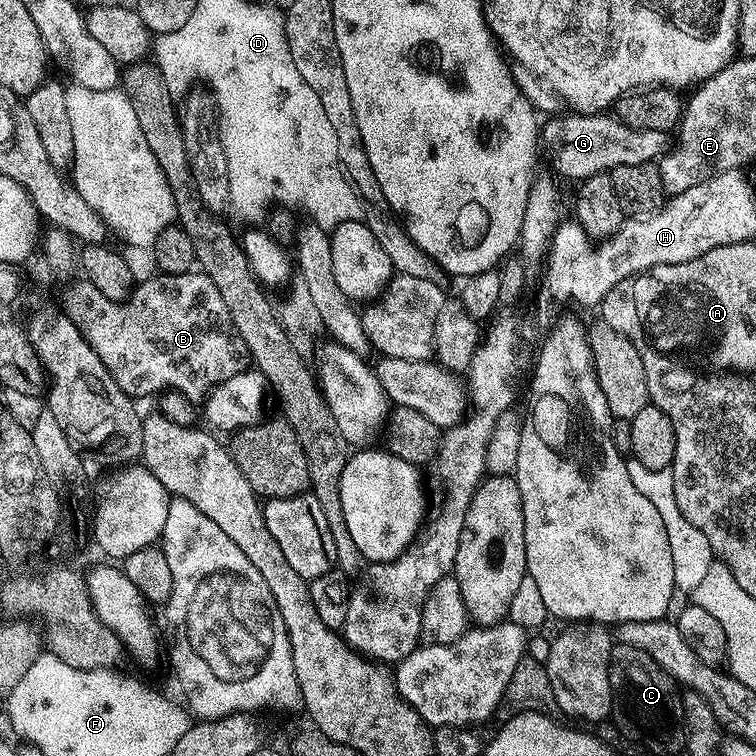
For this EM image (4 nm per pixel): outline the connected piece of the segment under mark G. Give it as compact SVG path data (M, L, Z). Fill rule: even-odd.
M556 114L542 124L542 148L552 155L552 164L568 180L579 182L596 172L618 166L638 166L659 161L669 151L669 133L626 126L612 114Z

